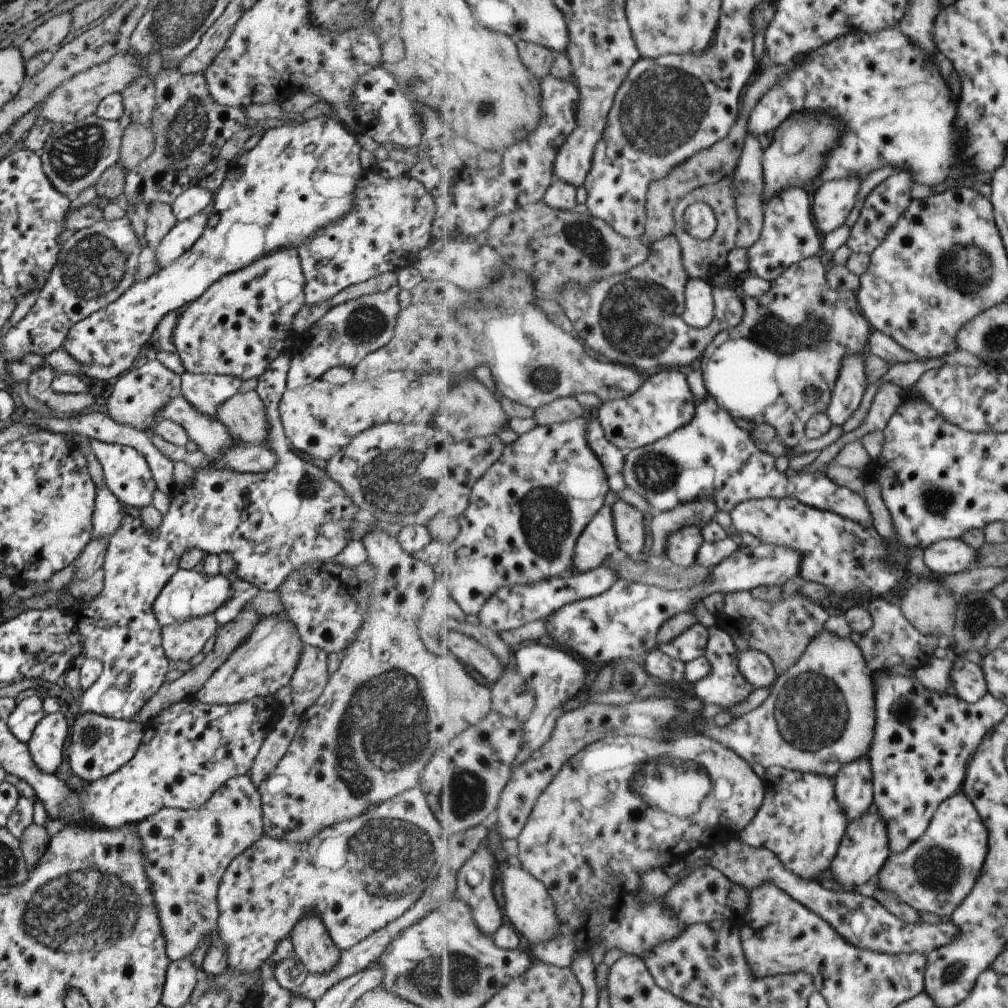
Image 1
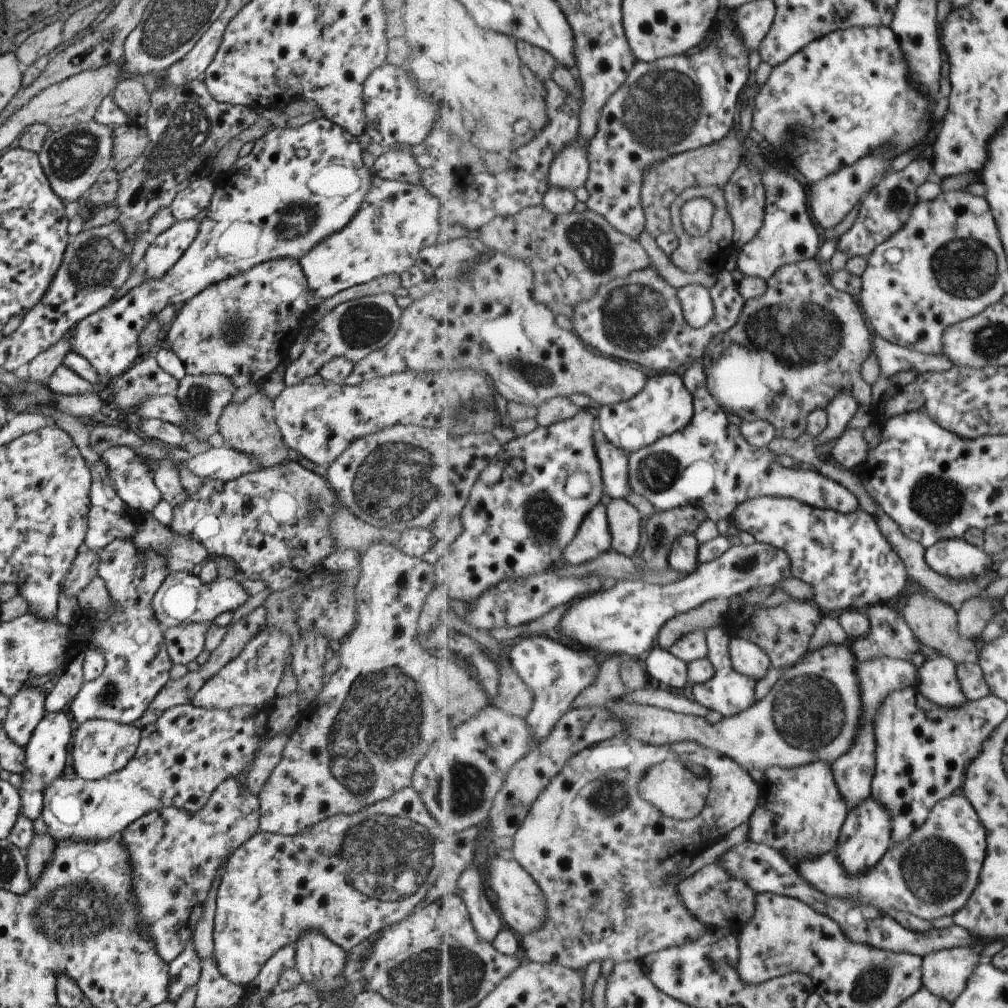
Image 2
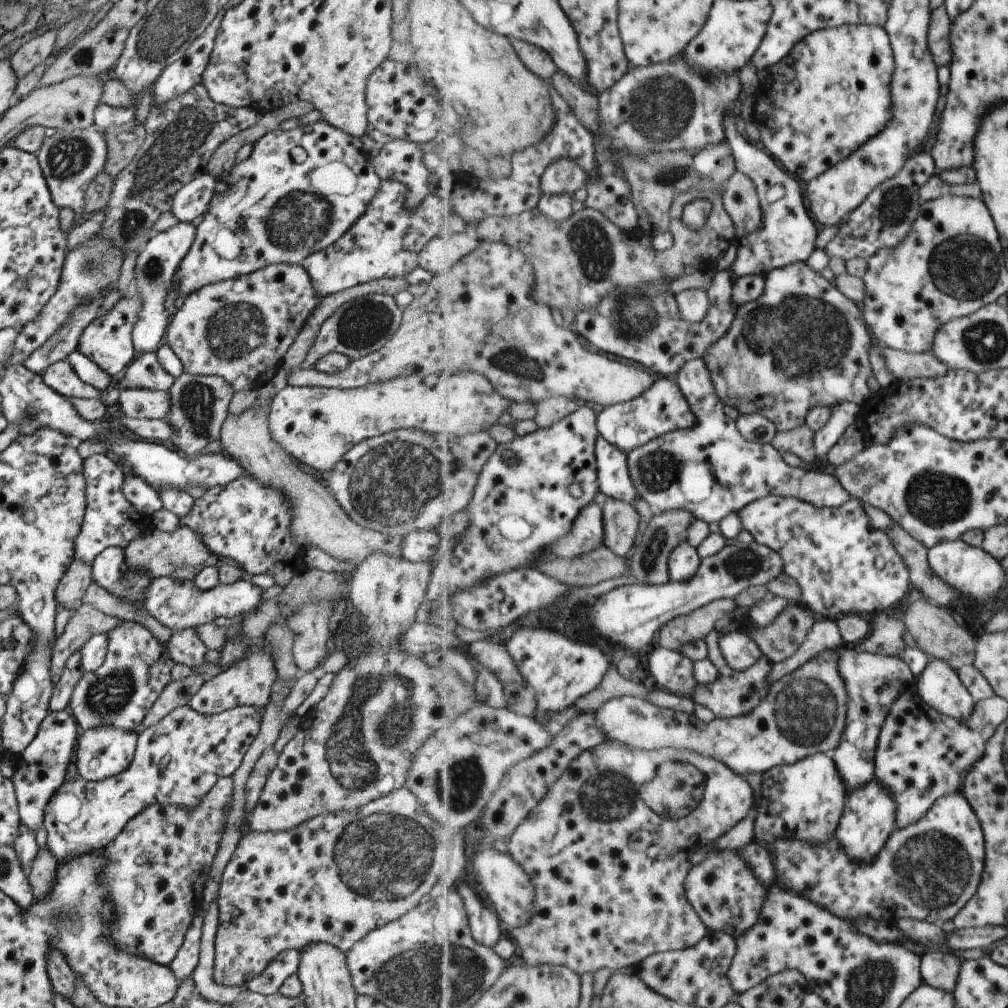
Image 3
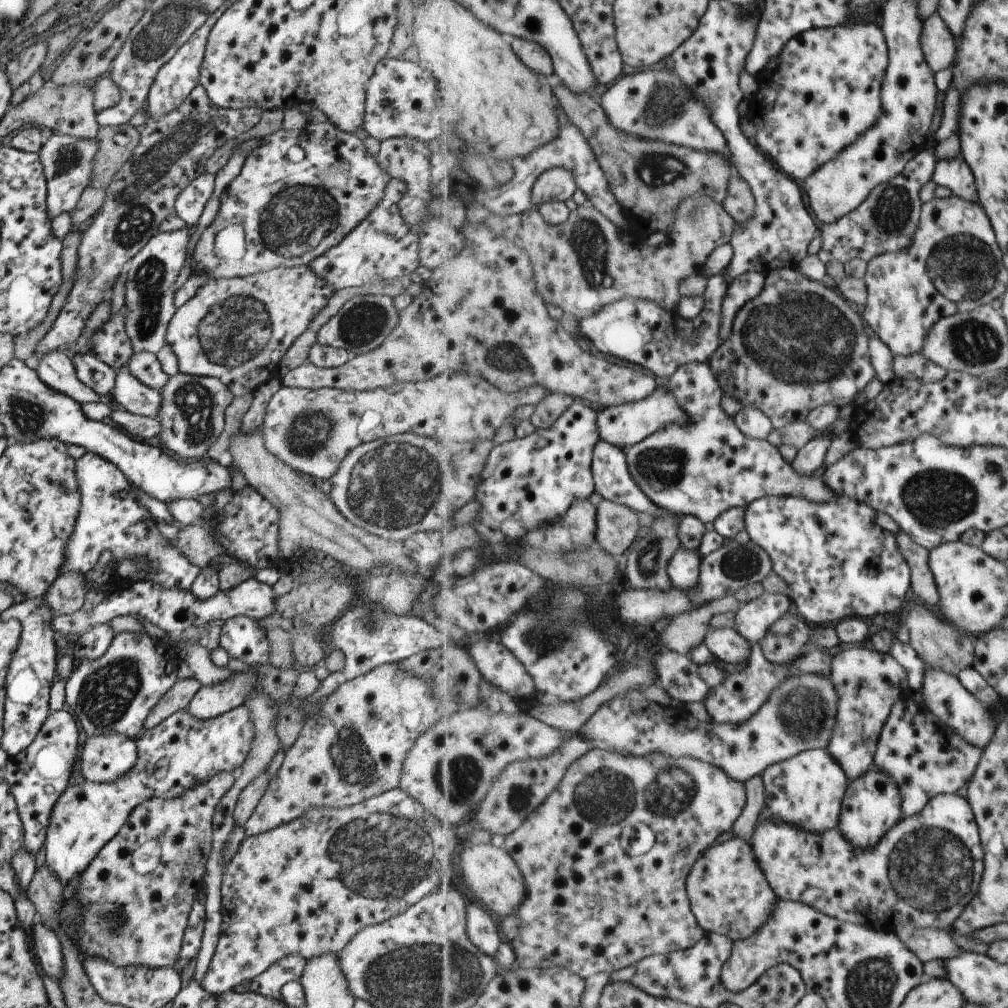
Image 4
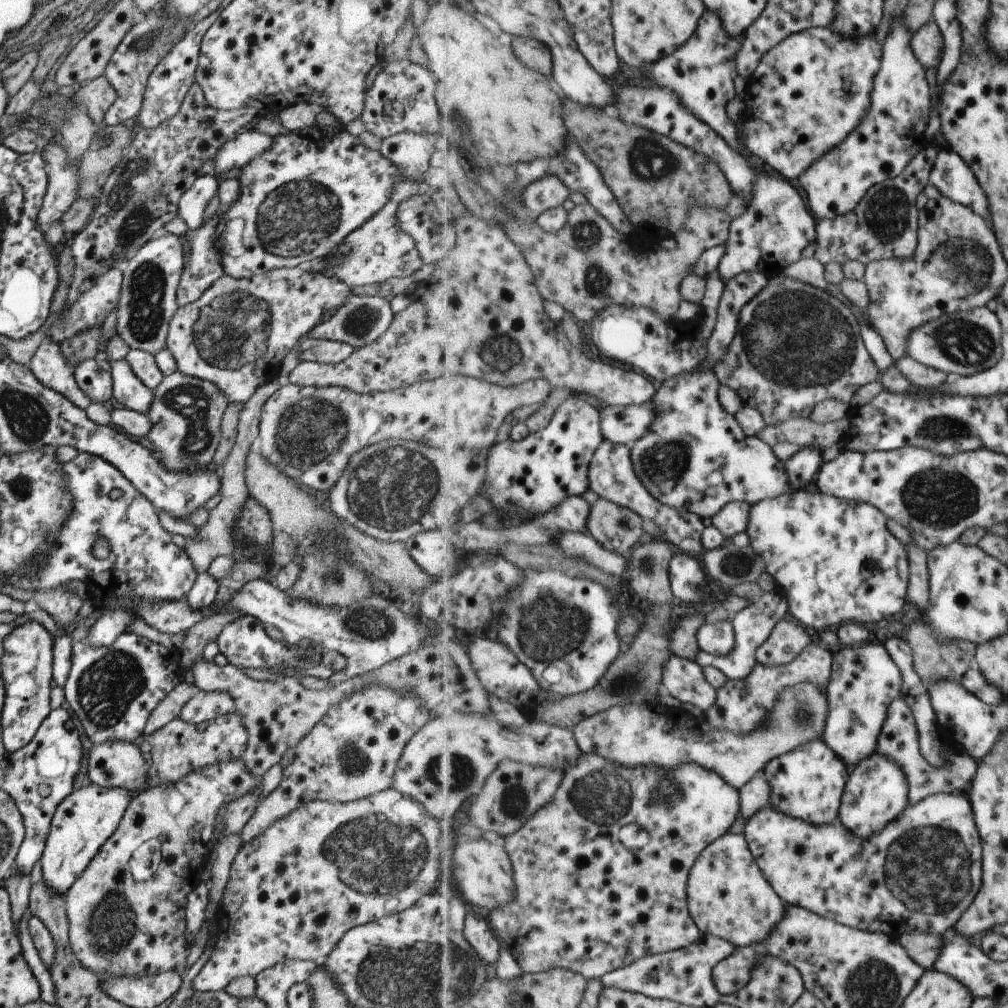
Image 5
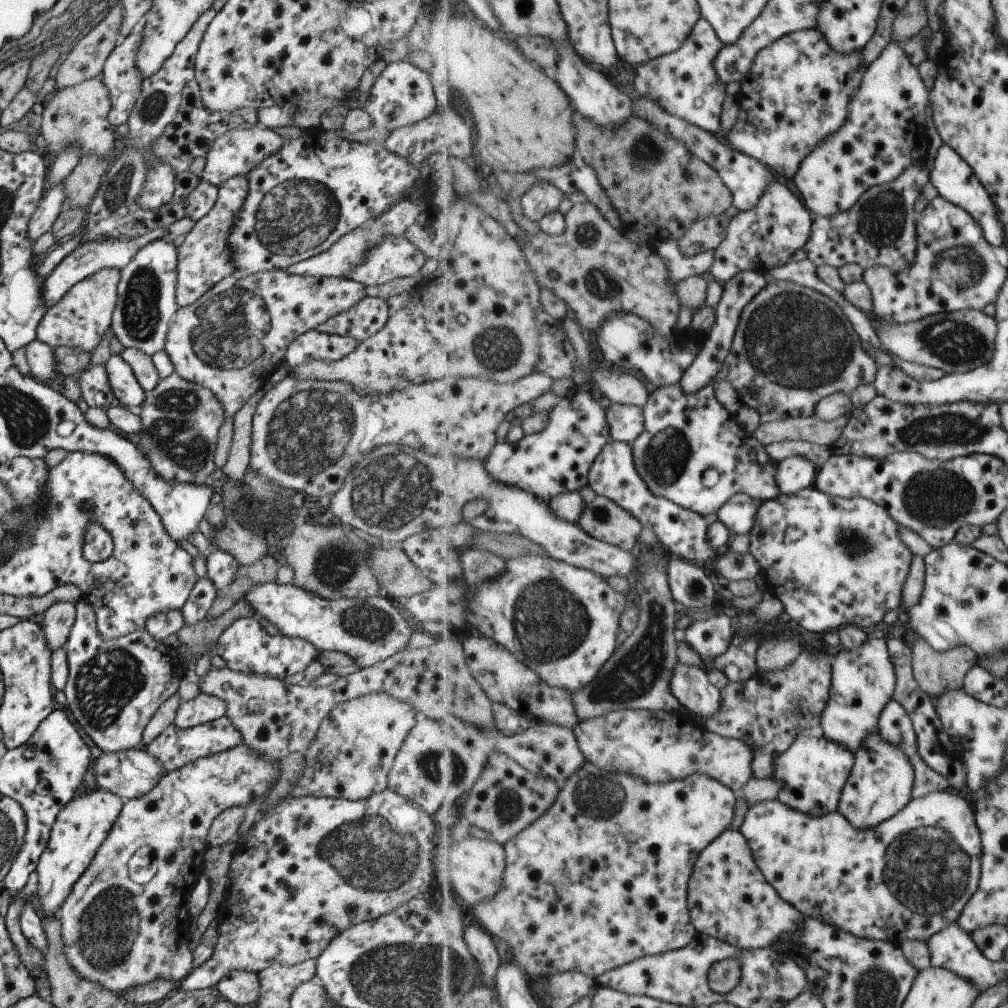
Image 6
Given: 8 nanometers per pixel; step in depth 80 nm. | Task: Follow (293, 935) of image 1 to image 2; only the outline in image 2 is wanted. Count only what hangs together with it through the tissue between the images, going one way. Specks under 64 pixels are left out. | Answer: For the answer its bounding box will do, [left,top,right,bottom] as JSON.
[295,930,348,1001]

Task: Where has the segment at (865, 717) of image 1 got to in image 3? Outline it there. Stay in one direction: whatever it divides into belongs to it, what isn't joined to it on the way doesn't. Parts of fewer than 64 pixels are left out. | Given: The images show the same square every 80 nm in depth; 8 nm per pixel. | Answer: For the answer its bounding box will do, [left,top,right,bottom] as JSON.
[596,649,849,778]

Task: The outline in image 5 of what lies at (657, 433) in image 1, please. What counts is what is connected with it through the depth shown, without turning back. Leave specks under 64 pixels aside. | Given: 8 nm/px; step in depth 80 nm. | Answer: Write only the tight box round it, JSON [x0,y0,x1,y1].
[603,401,655,447]

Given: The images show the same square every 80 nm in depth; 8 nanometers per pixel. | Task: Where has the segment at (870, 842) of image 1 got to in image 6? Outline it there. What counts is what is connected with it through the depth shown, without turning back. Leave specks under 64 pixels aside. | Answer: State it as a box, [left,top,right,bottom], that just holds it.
[840,732,916,829]

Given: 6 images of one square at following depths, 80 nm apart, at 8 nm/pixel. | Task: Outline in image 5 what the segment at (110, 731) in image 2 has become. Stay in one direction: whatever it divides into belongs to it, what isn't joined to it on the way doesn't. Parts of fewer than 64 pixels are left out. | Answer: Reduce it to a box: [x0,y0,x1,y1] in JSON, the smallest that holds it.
[83,742,147,793]

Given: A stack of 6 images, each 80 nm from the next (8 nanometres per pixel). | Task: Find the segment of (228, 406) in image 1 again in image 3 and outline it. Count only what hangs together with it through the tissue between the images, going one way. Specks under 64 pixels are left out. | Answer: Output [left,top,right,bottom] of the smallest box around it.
[219,402,401,567]

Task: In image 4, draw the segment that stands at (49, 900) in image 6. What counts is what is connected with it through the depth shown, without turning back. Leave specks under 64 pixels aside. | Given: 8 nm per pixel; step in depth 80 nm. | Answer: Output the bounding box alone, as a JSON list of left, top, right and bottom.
[43,705,253,885]

